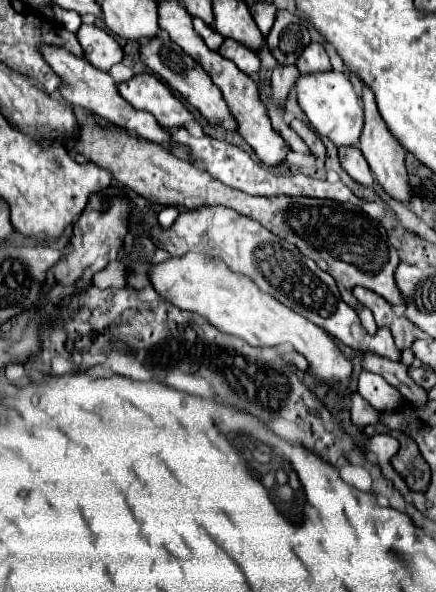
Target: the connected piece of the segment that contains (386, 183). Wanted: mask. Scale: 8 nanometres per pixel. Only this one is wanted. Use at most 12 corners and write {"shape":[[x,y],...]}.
{"shape":[[366,87],[360,151],[402,205],[412,199],[406,151],[388,133]]}

